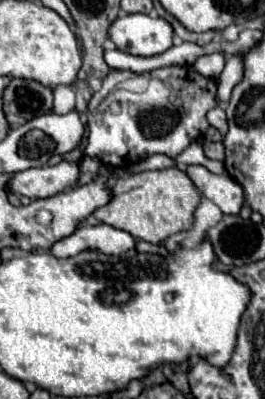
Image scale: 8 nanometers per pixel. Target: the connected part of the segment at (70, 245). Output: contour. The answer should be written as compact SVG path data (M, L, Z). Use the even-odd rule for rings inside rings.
M96 225L96 227L78 227L74 235L52 245L52 255L56 257L72 257L80 251L94 249L104 255L122 255L134 249L134 237L126 231L120 231L112 225Z

